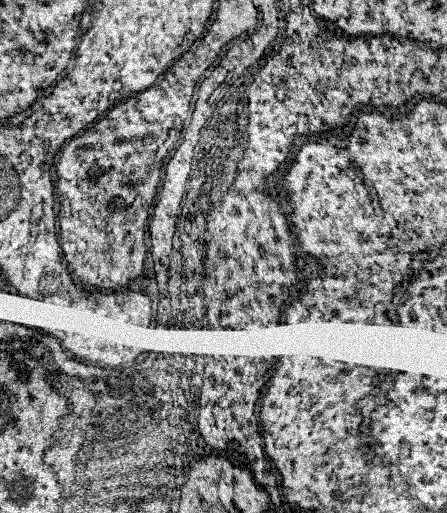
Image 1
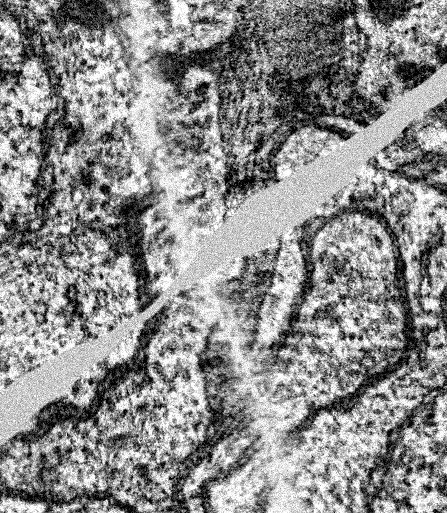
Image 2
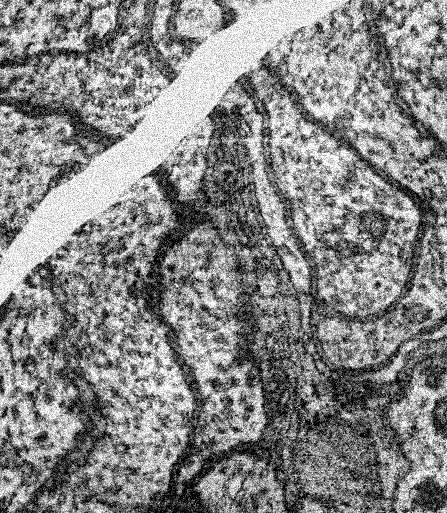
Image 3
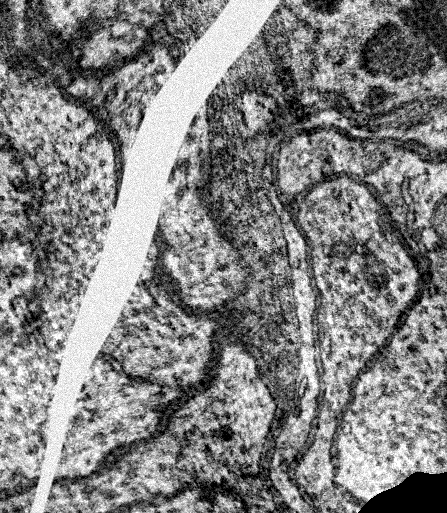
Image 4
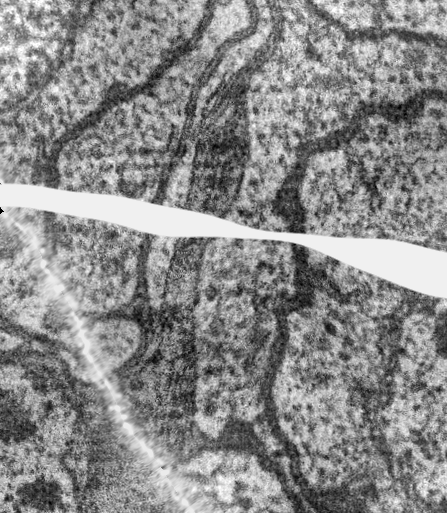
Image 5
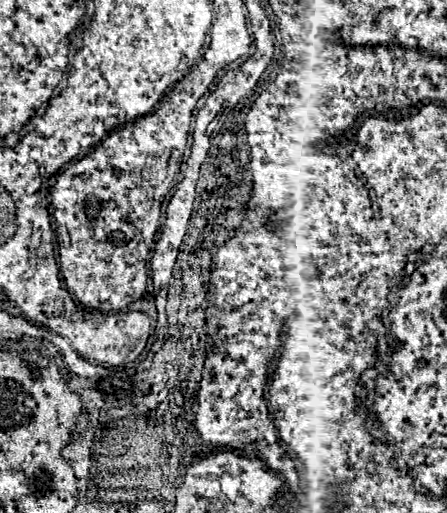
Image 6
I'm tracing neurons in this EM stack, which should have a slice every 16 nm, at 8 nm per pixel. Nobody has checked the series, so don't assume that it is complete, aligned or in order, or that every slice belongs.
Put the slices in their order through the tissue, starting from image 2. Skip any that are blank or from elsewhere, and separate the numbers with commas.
2, 5, 1, 6, 3, 4

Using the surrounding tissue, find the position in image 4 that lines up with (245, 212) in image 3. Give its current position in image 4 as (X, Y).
(279, 301)

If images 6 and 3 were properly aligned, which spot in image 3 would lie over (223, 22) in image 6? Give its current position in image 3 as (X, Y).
(205, 3)

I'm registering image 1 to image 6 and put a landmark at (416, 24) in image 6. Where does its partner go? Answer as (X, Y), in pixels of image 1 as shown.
(406, 15)

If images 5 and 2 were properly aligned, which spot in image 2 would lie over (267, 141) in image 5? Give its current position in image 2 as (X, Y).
(179, 372)

